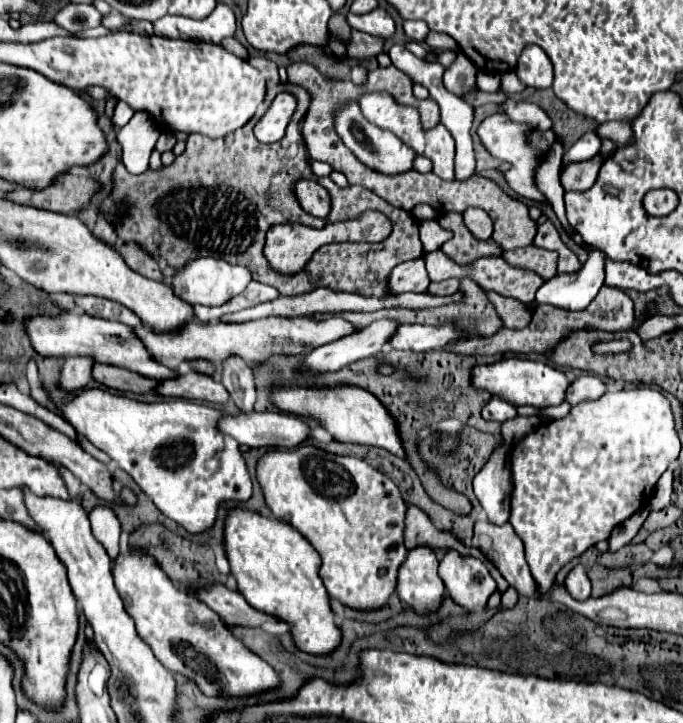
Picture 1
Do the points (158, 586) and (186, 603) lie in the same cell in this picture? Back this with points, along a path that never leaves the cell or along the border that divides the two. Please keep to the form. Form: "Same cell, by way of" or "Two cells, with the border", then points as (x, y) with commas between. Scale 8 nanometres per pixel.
Same cell, by way of (173, 597)

